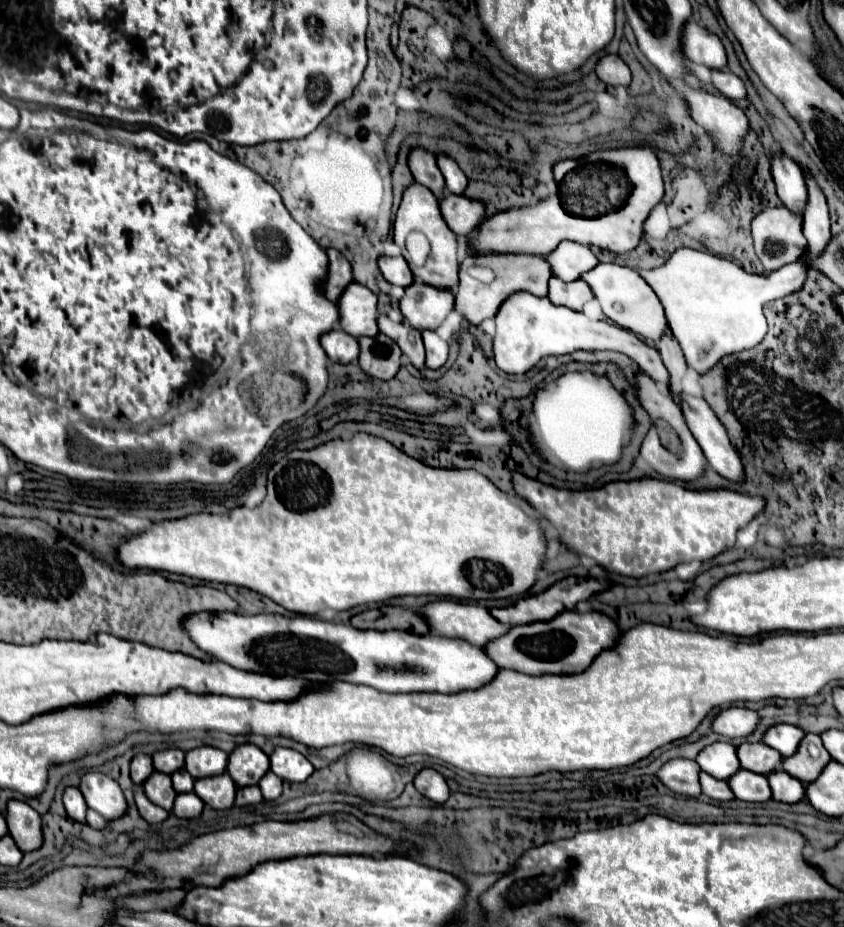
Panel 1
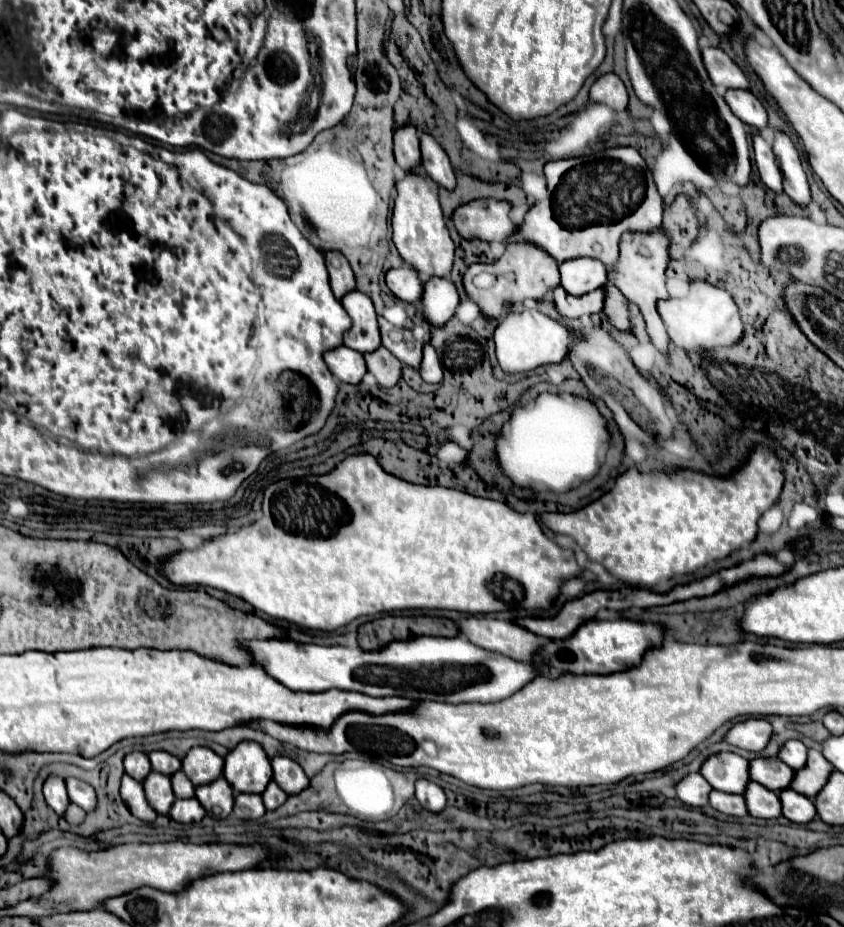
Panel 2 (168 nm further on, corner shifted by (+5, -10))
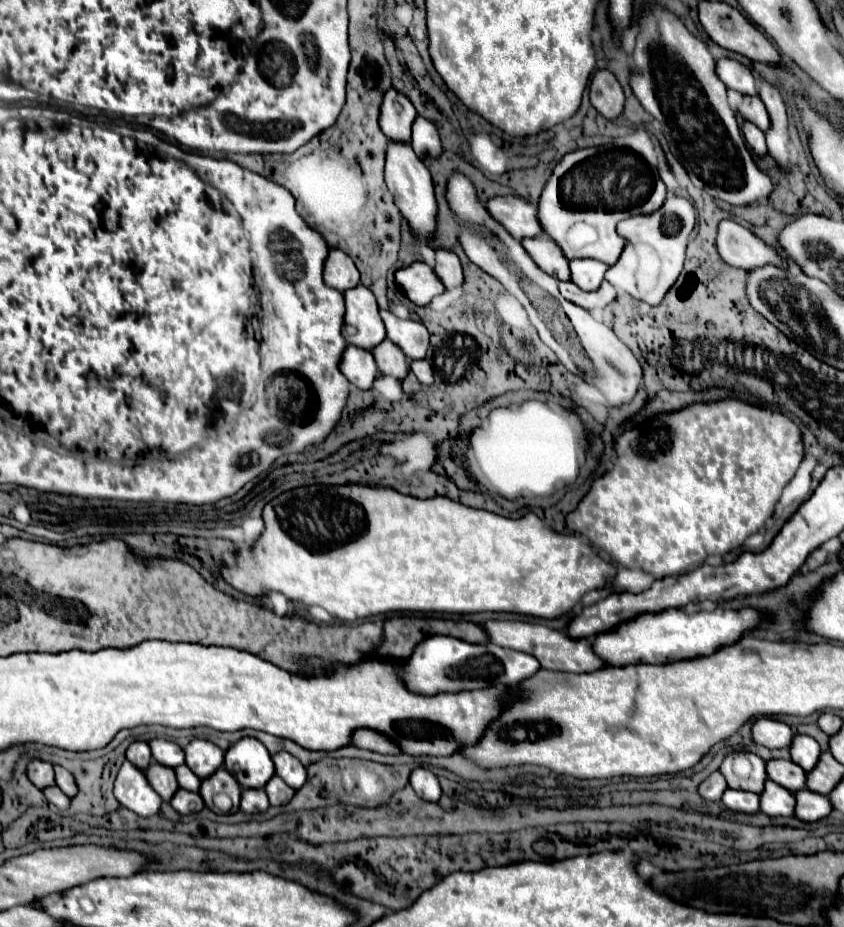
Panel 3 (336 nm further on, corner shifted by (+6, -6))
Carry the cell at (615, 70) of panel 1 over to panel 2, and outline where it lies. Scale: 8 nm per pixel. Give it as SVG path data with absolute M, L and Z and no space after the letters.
M605 74L605 76L597 78L595 84L591 86L589 98L593 102L607 104L607 106L611 106L615 110L625 110L627 108L627 100L629 100L625 84L615 74Z

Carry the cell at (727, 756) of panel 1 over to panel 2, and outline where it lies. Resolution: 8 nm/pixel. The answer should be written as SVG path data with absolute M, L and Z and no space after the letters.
M721 752L707 758L701 774L715 790L731 794L743 794L745 786L751 782L749 760L733 752Z

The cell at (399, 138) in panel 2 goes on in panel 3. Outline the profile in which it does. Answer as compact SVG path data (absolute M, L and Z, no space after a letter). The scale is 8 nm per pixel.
M390 90L384 96L384 106L380 110L380 128L392 142L408 142L412 136L412 122L416 120L416 110L404 94Z

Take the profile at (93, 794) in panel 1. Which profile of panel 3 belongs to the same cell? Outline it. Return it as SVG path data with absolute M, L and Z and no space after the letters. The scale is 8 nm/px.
M54 766L54 770L56 770L56 786L58 786L64 794L68 794L70 798L76 796L76 794L78 794L78 786L76 786L74 776L72 776L66 768L62 768L62 766Z

